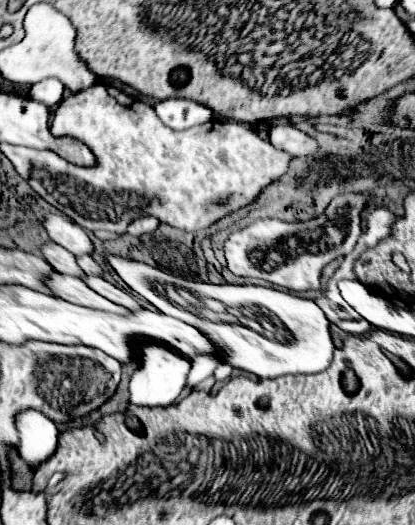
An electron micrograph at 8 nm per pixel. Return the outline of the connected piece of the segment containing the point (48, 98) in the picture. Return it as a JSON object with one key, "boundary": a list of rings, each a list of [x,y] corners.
{"boundary":[[[57,78],[51,80],[43,80],[31,86],[29,92],[30,98],[39,100],[43,104],[57,104],[63,98],[63,84]]]}

